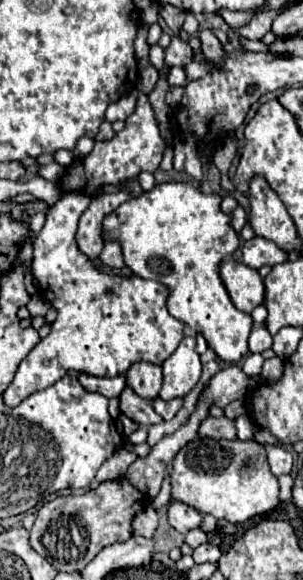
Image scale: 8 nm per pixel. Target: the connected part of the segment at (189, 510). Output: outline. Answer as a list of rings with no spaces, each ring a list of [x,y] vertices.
[[[169,503],[167,519],[179,533],[187,533],[189,529],[199,527],[201,513],[195,511],[193,507],[187,507],[185,503]]]

